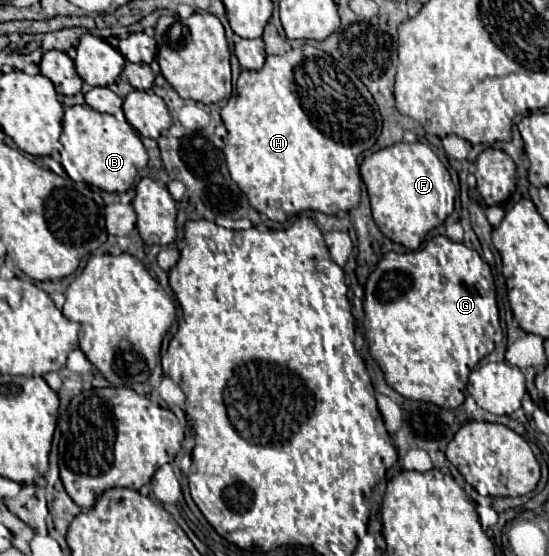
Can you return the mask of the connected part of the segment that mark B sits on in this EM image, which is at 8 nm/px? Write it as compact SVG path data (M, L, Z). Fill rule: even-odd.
M87 104L71 106L65 110L59 144L63 146L59 156L34 156L37 162L45 164L62 178L70 177L74 182L83 181L117 194L125 192L133 184L137 172L143 170L149 160L141 138L127 121L119 121L111 114L97 112Z

